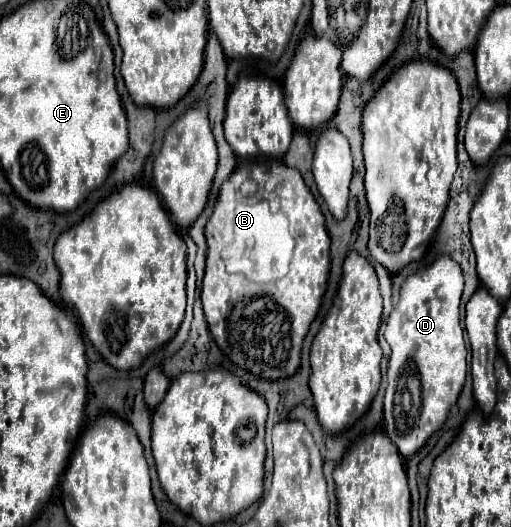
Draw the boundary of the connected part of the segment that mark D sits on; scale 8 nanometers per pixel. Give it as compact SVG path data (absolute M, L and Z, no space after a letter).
M438 255L430 267L412 273L404 281L400 301L386 319L384 339L392 355L384 397L384 427L406 459L444 423L464 385L466 345L458 317L462 287L460 265L448 255Z

